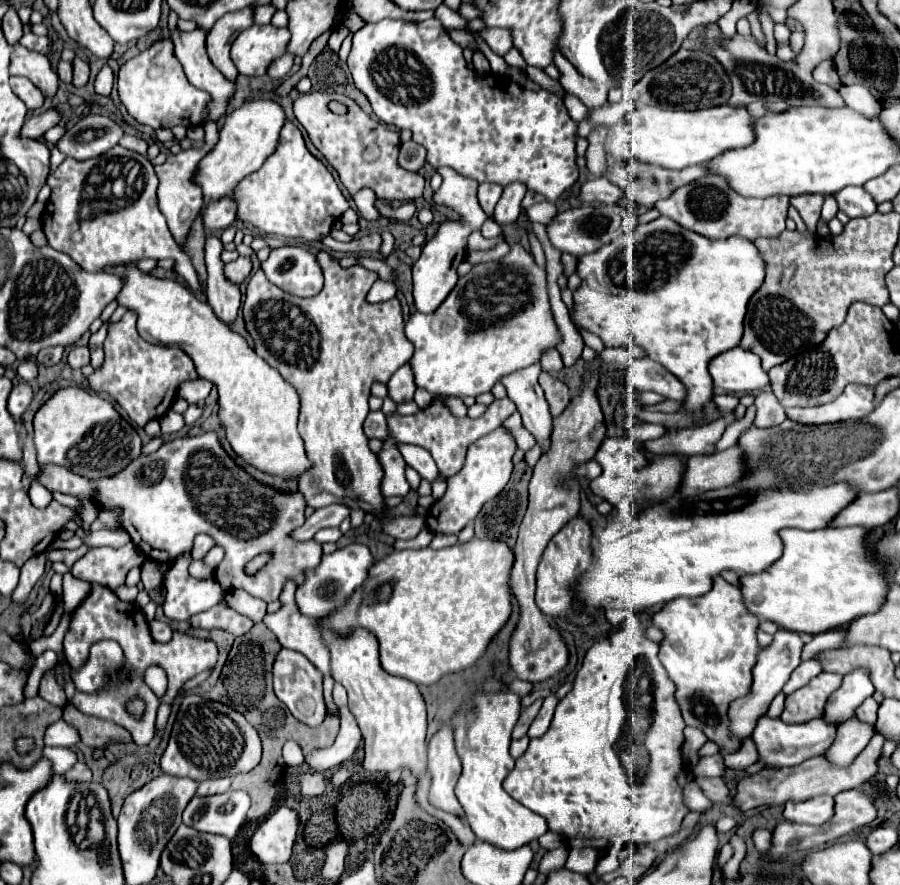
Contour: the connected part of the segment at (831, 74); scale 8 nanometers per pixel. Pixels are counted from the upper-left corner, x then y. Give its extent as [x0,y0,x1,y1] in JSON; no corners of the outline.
[814,60,842,88]

